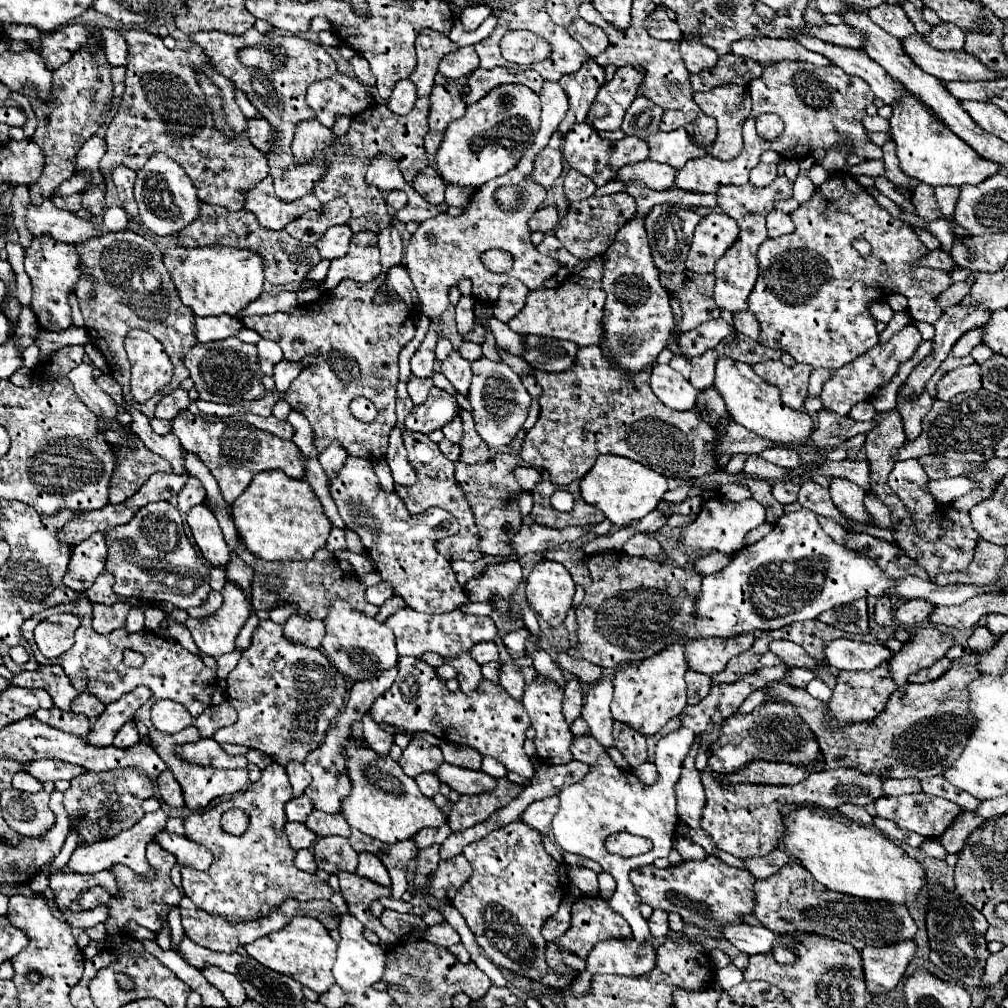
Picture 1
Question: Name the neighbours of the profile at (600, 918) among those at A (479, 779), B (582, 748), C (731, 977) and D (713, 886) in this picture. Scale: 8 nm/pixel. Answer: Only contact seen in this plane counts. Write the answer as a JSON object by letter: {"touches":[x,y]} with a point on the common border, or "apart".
{"A":"apart","B":"apart","C":"apart","D":"apart"}

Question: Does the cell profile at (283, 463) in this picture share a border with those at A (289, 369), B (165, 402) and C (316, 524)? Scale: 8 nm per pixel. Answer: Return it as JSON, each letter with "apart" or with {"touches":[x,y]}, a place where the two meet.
{"A":"apart","B":{"touches":[179,412]},"C":{"touches":[264,471]}}

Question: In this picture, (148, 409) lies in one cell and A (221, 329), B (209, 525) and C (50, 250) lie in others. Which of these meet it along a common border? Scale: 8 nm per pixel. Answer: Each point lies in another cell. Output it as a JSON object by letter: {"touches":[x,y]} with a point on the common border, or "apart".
{"A":{"touches":[194,329]},"B":"apart","C":{"touches":[81,265]}}

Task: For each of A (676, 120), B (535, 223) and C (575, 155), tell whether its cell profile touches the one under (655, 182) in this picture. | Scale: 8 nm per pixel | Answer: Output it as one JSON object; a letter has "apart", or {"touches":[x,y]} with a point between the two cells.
{"A":"apart","B":"apart","C":{"touches":[628,165]}}

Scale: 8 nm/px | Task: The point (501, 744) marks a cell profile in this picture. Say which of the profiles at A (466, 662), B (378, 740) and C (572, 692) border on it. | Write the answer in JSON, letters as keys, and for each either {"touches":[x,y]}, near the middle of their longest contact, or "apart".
{"A":{"touches":[472,691]},"B":{"touches":[373,718]},"C":"apart"}

